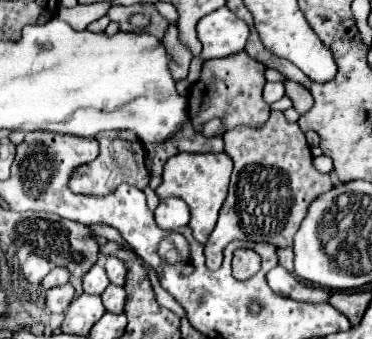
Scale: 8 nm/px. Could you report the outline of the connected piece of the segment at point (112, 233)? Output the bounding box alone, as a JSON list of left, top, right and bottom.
[89,224,131,250]

